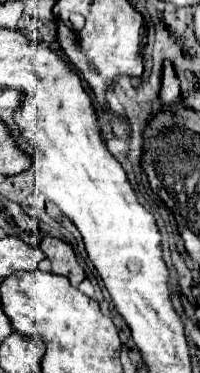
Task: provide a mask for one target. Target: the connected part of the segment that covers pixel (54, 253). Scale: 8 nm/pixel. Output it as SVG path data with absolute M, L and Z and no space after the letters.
M46 237L40 243L40 247L42 247L44 255L50 259L52 271L56 275L68 277L74 287L78 287L80 281L84 281L84 271L78 265L76 255L74 255L74 251L72 251L72 247L68 243L64 243L60 239L54 239L54 237Z

